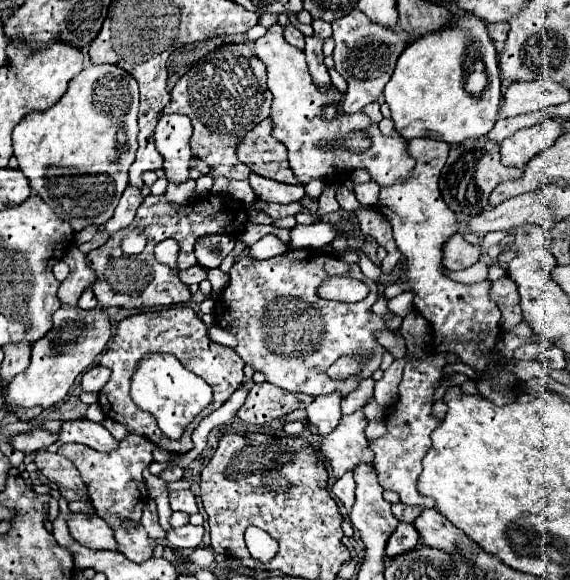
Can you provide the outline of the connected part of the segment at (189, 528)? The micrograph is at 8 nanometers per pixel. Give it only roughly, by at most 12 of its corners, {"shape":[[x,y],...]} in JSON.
{"shape":[[191,523],[167,531],[175,549],[195,549],[203,527]]}

